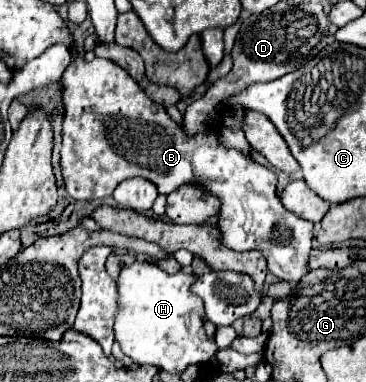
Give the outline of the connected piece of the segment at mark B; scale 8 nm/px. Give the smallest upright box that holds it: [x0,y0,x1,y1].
[59,52,313,282]

